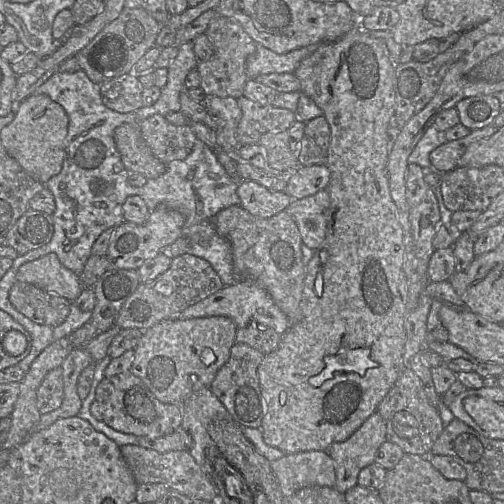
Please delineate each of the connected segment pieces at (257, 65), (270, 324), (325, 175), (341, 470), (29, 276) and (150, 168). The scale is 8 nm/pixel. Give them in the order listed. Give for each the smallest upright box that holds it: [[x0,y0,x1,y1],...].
[[246,44,321,79],[175,280,289,335],[286,164,330,199],[327,412,386,494],[17,253,83,303],[114,122,166,179]]

